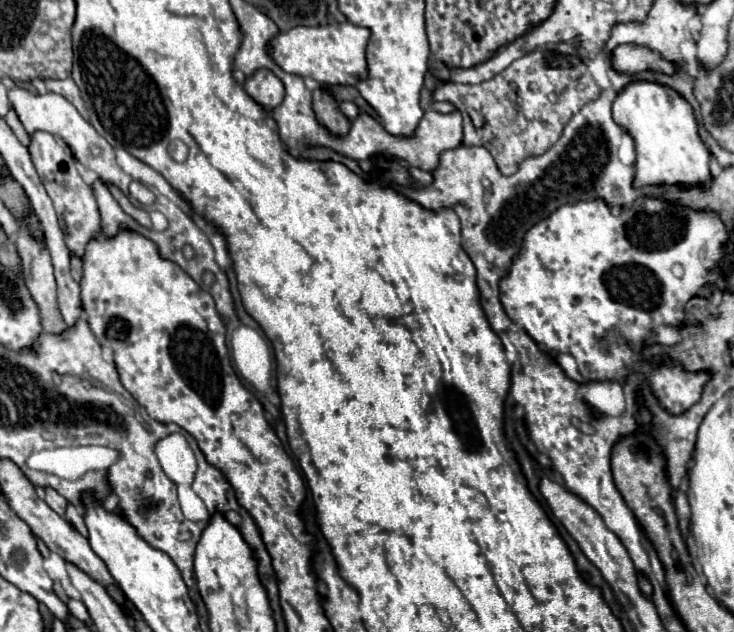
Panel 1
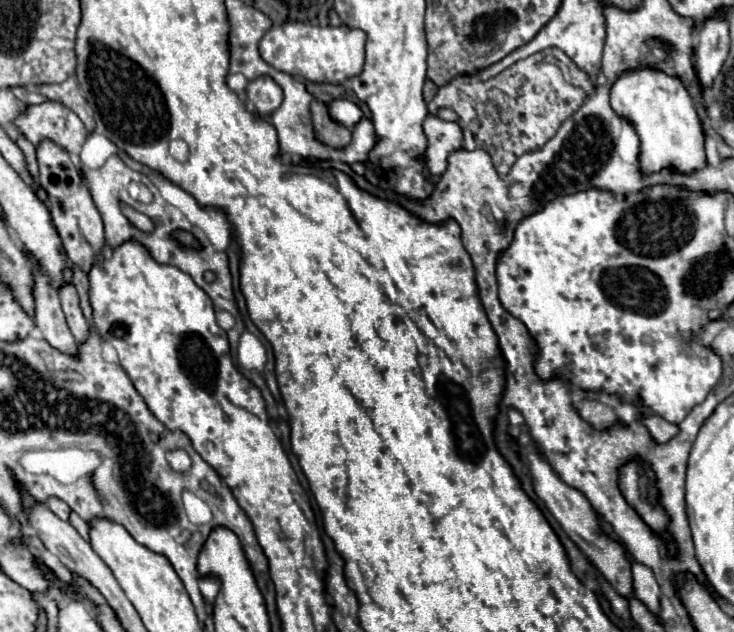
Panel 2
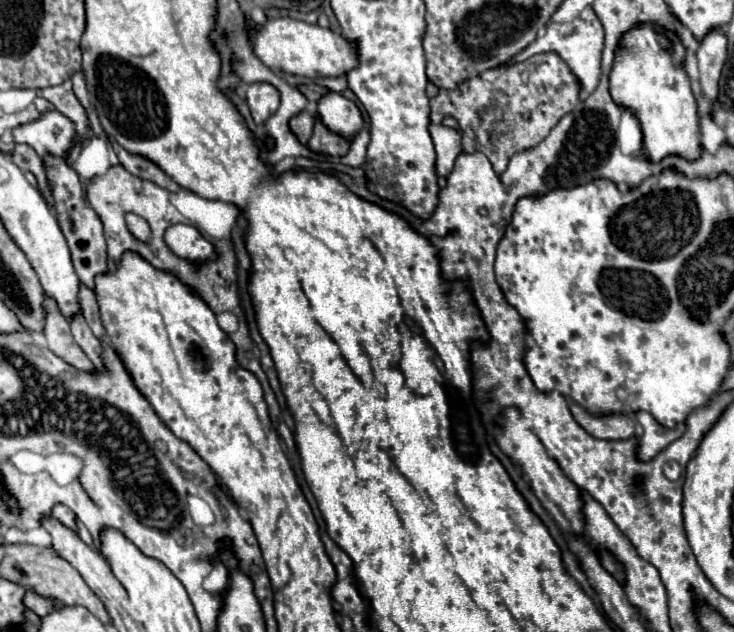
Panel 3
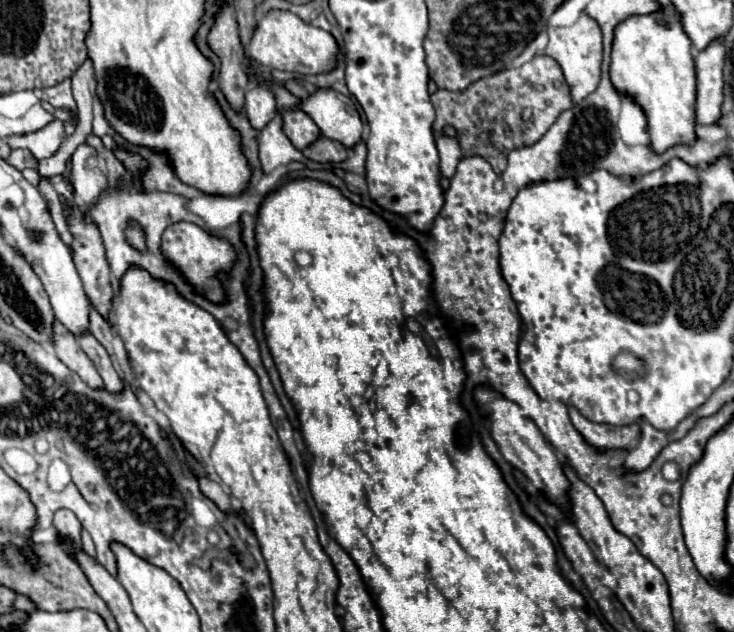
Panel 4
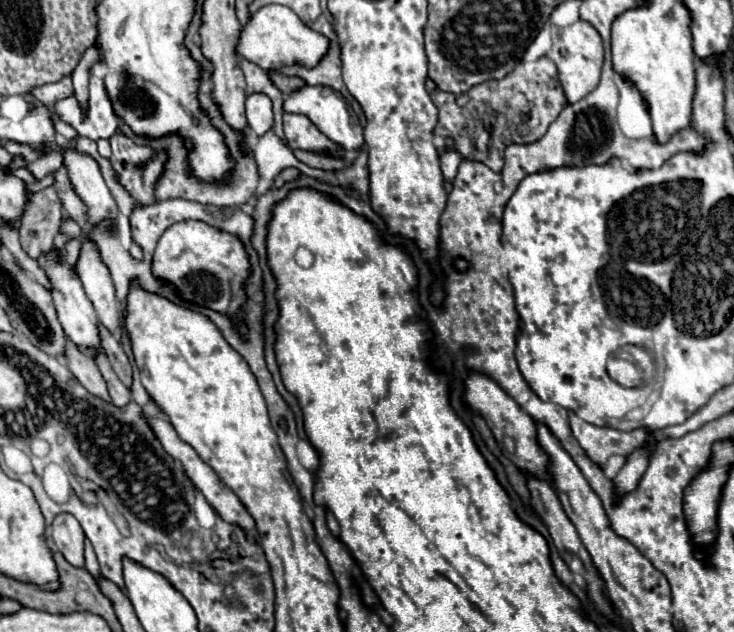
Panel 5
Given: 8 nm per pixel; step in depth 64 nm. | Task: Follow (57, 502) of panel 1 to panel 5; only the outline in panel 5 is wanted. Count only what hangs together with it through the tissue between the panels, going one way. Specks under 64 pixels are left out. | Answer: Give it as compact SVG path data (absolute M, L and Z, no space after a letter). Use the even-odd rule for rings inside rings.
M58 514L52 522L54 548L76 568L84 568L84 532L72 514Z

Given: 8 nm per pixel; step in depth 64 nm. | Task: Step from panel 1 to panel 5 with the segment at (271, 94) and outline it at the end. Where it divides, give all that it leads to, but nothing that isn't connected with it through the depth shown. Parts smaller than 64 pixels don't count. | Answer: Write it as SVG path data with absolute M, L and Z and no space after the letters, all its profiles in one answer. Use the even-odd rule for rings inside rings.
M252 94L246 98L246 118L248 128L258 136L264 136L272 128L272 102L264 94Z

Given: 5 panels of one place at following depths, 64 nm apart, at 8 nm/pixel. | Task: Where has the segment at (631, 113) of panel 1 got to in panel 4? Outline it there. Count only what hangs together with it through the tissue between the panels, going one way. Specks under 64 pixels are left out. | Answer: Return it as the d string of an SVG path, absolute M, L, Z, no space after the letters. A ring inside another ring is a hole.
M658 8L652 14L644 16L628 16L620 22L614 30L614 44L612 44L612 64L610 76L616 90L634 98L642 110L646 112L650 144L656 152L664 152L672 144L690 144L694 140L694 100L696 100L696 76L694 76L694 58L690 52L690 38L684 32L682 20L676 18L676 12L670 8Z

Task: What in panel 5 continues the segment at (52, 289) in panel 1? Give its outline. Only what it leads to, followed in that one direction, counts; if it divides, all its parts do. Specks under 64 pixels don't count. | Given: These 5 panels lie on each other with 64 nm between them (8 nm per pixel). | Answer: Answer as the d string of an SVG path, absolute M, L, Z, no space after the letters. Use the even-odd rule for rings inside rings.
M68 340L68 356L64 356L64 364L68 366L68 370L76 376L76 380L96 398L110 402L110 394L108 394L108 386L104 376L100 374L98 366L94 360L88 360L88 356L84 356L70 340Z

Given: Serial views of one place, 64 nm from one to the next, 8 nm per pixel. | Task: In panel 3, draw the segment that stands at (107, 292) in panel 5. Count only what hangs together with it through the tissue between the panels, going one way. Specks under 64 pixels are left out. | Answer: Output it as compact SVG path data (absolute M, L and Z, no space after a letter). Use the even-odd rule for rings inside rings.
M44 156L44 170L48 176L48 182L52 184L54 190L54 200L56 200L56 210L58 210L58 224L66 236L68 248L72 252L72 262L74 262L74 270L80 278L80 282L94 290L96 284L96 276L106 274L108 272L108 256L106 256L106 242L104 242L104 234L102 234L102 222L96 216L96 212L92 212L92 208L88 208L88 202L84 198L84 190L80 186L78 174L74 168L70 168L66 164L64 158L58 156Z

